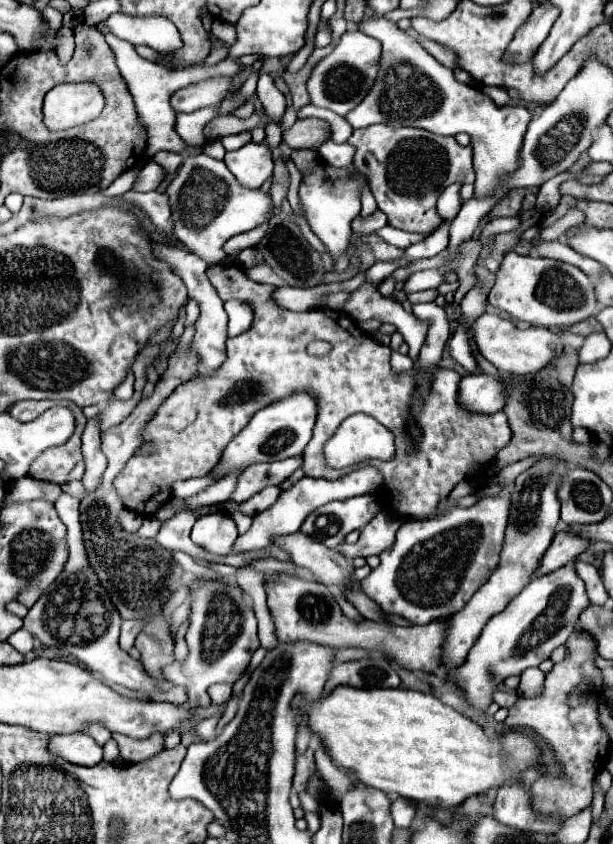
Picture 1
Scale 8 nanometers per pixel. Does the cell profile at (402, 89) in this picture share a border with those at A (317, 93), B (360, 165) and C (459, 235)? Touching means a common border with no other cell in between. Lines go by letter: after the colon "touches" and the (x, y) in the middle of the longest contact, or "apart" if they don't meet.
A: touches (378, 70)
B: touches (406, 126)
C: touches (483, 196)

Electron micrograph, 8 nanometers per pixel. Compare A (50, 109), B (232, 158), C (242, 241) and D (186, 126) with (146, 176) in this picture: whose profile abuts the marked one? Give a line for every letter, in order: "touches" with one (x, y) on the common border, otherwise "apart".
A: apart
B: apart
C: apart
D: apart

